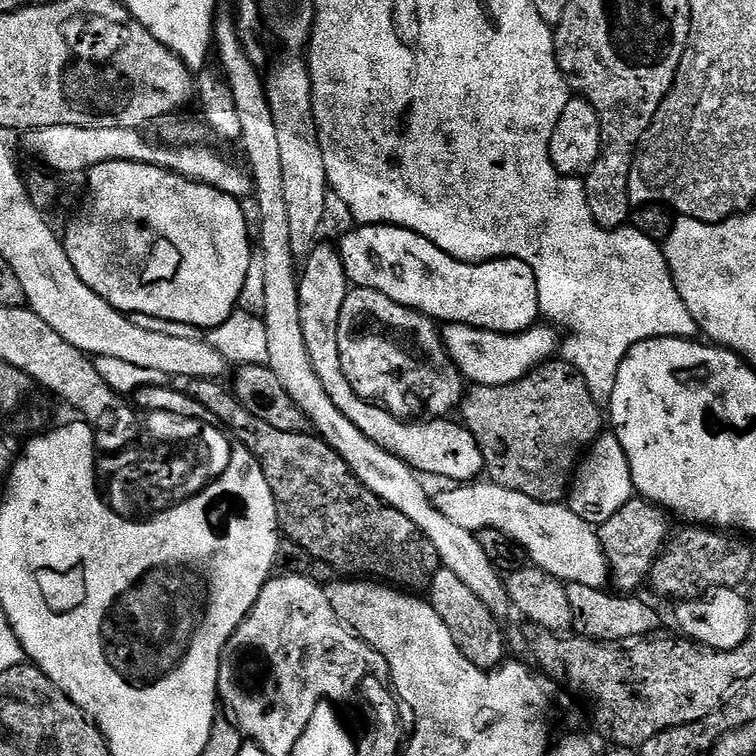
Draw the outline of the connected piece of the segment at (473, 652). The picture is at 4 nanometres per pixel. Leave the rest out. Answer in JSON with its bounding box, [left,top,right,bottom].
[426,566,505,670]

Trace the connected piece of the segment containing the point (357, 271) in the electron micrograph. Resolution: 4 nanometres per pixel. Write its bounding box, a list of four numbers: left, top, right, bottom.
[338,224,541,336]

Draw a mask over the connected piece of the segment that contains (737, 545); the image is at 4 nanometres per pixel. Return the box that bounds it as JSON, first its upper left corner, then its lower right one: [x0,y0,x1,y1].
[650,526,752,602]

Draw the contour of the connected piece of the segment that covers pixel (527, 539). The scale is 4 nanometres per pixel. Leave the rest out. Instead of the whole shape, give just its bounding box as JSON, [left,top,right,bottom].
[434,482,609,588]

